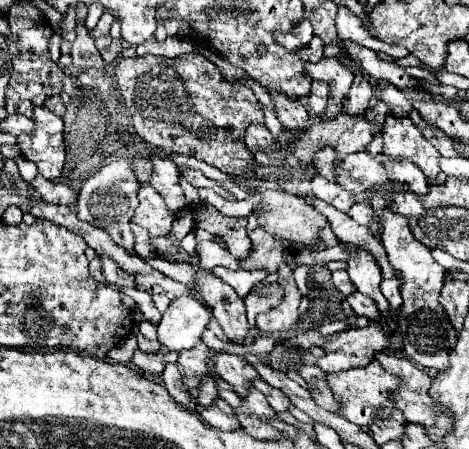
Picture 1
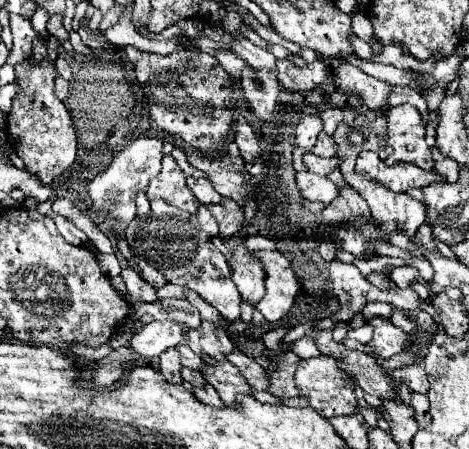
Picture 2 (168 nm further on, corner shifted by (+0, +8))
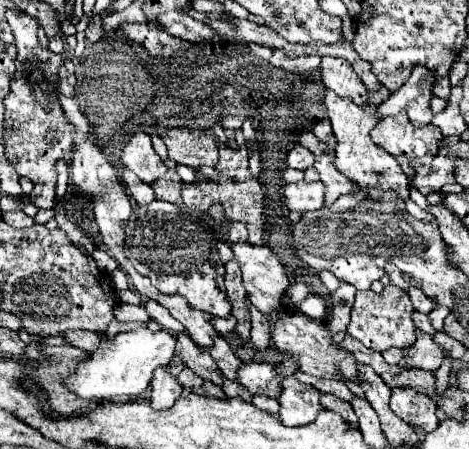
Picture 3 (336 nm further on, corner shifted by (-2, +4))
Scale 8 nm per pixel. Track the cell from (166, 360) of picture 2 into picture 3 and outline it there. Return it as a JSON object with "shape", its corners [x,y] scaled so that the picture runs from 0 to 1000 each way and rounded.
{"shape":[[[360,815],[335,820],[322,846],[322,909],[352,913],[369,904],[377,882],[386,882],[386,855],[365,833],[365,820]]]}

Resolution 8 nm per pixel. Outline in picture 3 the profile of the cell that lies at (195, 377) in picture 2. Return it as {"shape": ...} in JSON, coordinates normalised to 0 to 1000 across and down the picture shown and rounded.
{"shape":[[[394,820],[394,824],[377,837],[377,846],[382,846],[382,855],[403,860],[403,864],[416,864],[416,860],[429,860],[429,855],[433,855],[433,842],[420,837],[420,833],[416,833],[412,824],[403,824],[403,820]]]}

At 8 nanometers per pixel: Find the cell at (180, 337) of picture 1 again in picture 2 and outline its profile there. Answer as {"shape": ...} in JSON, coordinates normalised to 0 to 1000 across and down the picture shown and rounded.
{"shape":[[[365,713],[322,717],[313,726],[301,726],[301,735],[288,735],[284,753],[275,757],[275,780],[309,793],[313,802],[326,802],[386,762],[390,762],[390,722]]]}

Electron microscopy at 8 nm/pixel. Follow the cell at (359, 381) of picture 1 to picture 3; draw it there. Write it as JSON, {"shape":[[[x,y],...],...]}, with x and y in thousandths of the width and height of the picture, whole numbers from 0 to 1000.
{"shape":[[[629,837],[603,846],[603,873],[595,882],[595,931],[608,949],[646,949],[676,931],[684,904],[684,873],[650,851],[638,851]]]}

